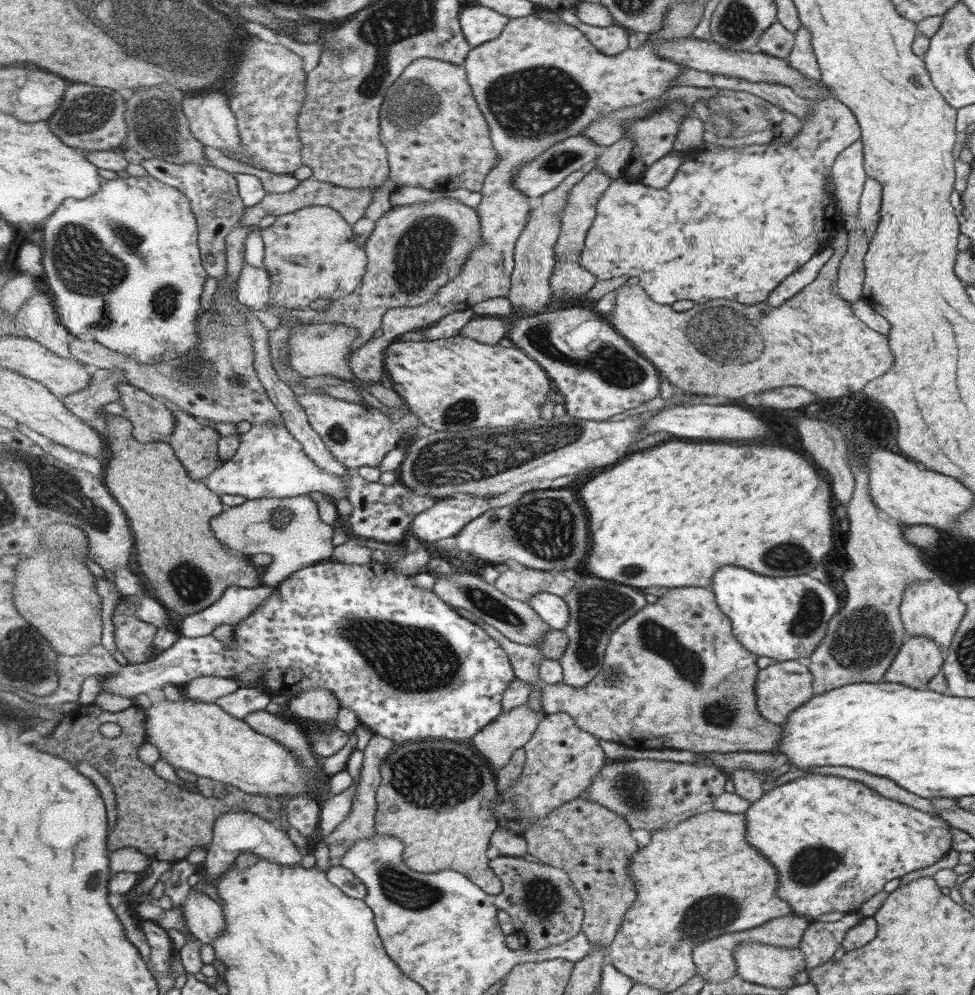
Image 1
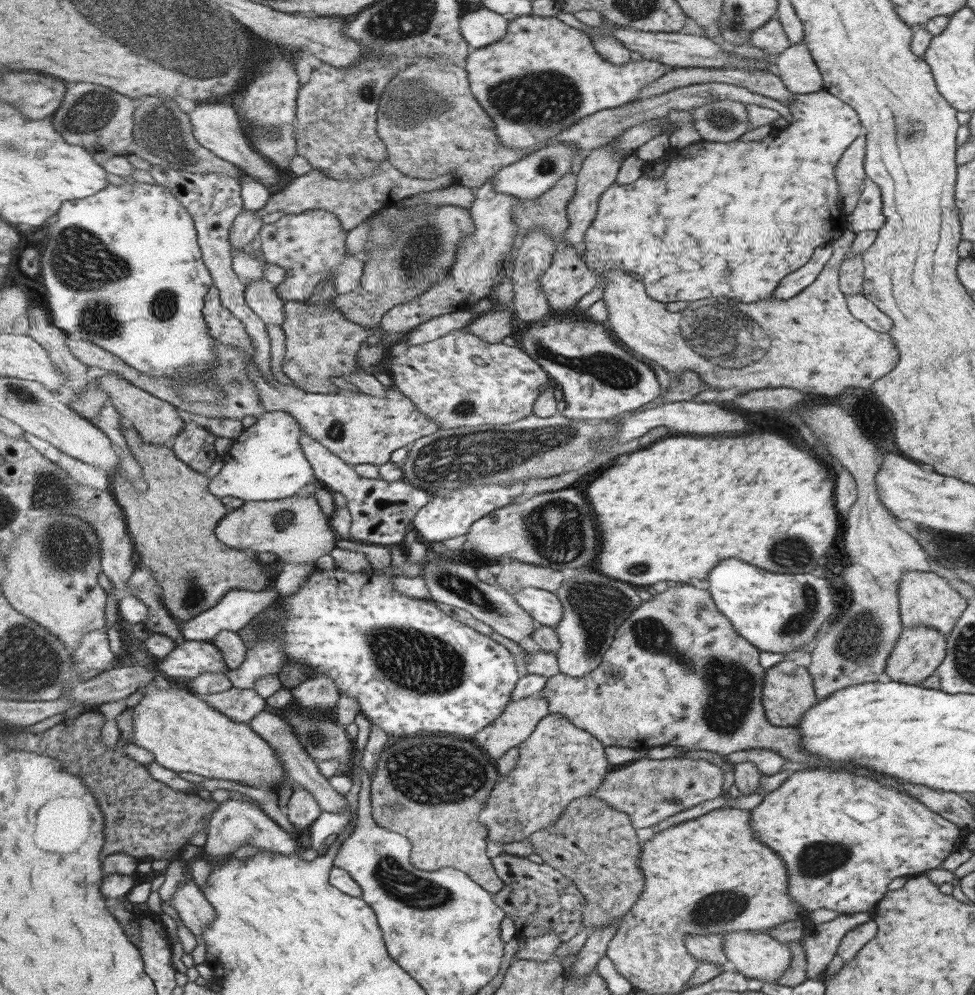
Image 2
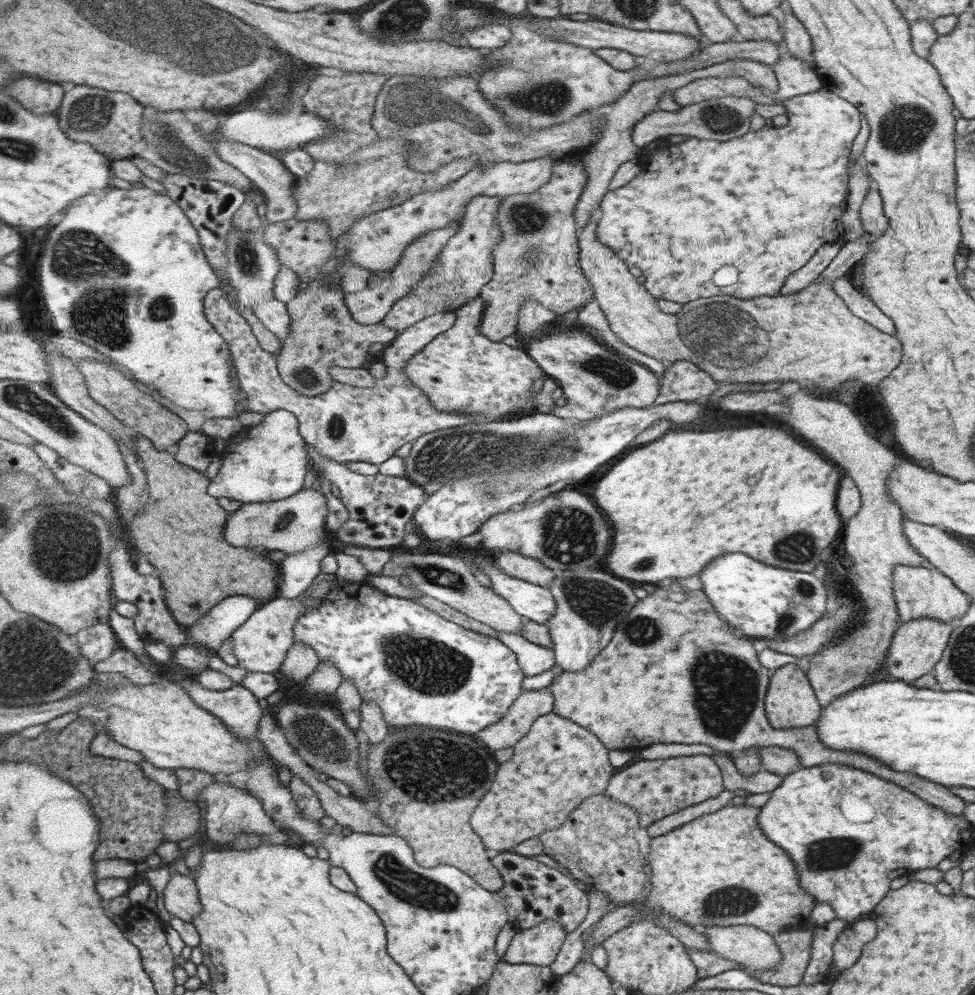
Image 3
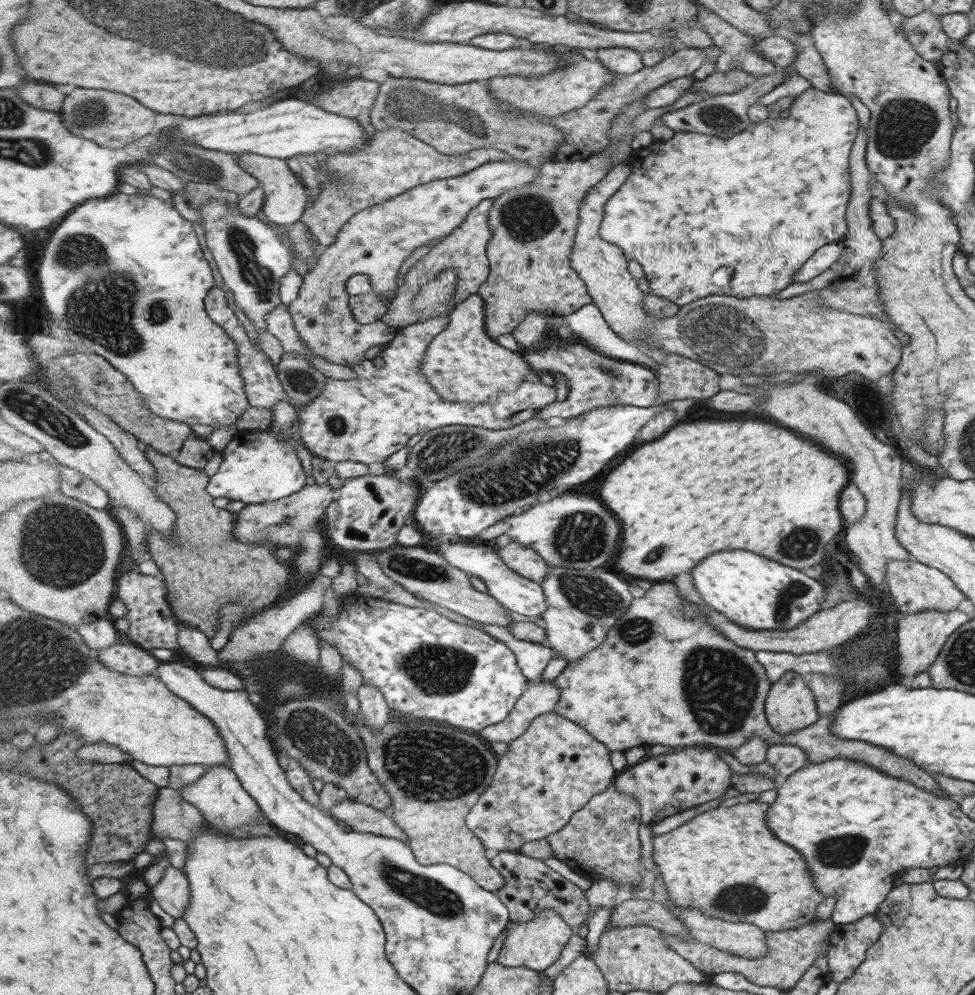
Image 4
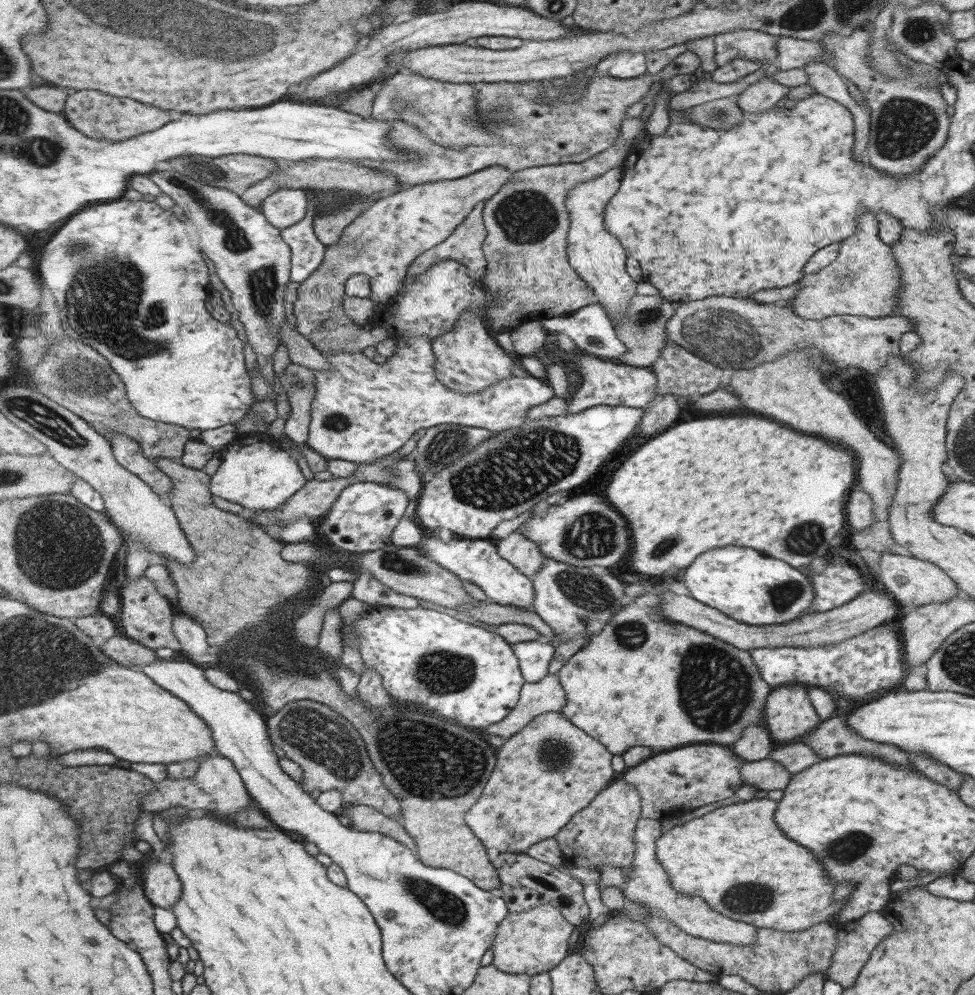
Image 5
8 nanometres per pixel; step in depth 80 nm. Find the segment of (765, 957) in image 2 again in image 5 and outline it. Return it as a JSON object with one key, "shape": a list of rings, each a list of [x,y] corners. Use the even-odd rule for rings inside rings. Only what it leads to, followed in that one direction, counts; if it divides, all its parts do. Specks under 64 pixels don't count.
{"shape":[[[642,817],[635,830],[636,851],[634,864],[627,868],[627,886],[625,895],[651,908],[661,910],[667,920],[677,925],[685,933],[705,940],[715,940],[715,943],[729,943],[731,945],[751,945],[755,940],[755,927],[731,920],[715,910],[703,898],[689,898],[685,892],[679,892],[670,880],[670,873],[658,859],[658,840],[665,834],[661,828],[661,820]]]}

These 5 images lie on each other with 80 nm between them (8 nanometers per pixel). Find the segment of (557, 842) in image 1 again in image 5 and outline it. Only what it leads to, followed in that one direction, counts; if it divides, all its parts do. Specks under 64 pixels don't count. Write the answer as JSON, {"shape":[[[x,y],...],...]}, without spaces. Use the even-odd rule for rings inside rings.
{"shape":[[[626,780],[615,781],[594,797],[590,806],[576,814],[570,824],[556,836],[565,862],[599,873],[604,866],[616,866],[627,872],[627,868],[634,864],[635,830],[642,817],[642,796],[638,789]]]}

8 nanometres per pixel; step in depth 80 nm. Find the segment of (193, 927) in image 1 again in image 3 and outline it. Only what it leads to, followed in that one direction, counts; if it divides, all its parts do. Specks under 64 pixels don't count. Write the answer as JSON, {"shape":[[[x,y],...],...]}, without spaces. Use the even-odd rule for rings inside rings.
{"shape":[[[170,872],[163,890],[163,903],[171,917],[189,923],[193,923],[204,909],[195,878],[174,872]]]}

